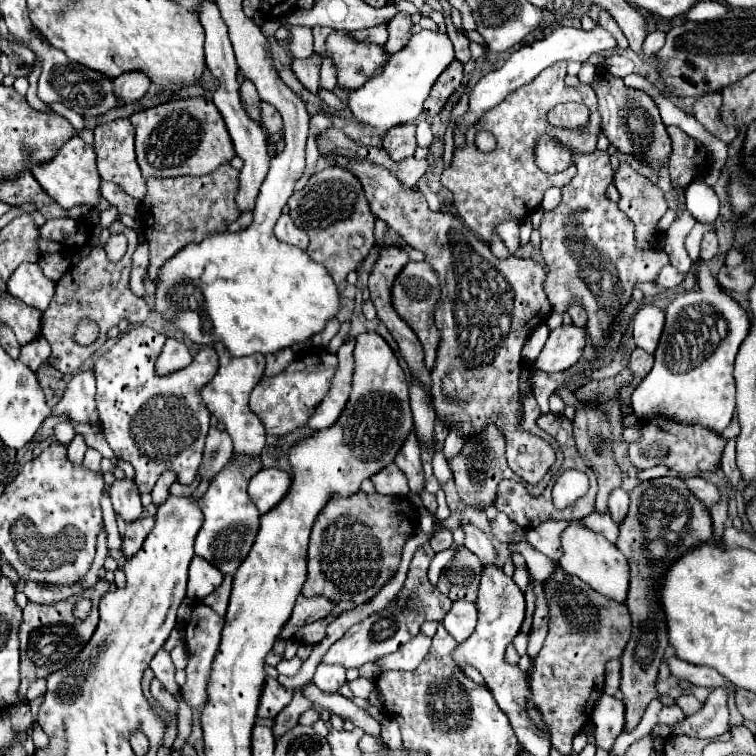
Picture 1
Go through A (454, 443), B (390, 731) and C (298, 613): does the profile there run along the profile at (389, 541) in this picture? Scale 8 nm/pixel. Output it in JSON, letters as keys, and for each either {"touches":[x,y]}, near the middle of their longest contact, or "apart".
{"A":"apart","B":"apart","C":{"touches":[322,596]}}

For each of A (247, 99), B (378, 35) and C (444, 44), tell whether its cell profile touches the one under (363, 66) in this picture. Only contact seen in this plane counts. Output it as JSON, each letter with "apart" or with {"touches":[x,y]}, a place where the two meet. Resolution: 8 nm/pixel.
{"A":"apart","B":{"touches":[363,42]},"C":{"touches":[360,86]}}

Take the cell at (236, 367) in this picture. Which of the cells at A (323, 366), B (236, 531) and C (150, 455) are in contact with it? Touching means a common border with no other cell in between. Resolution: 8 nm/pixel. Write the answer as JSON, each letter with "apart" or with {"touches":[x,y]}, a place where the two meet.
{"A":{"touches":[253,412]},"B":{"touches":[246,455]},"C":{"touches":[210,381]}}

